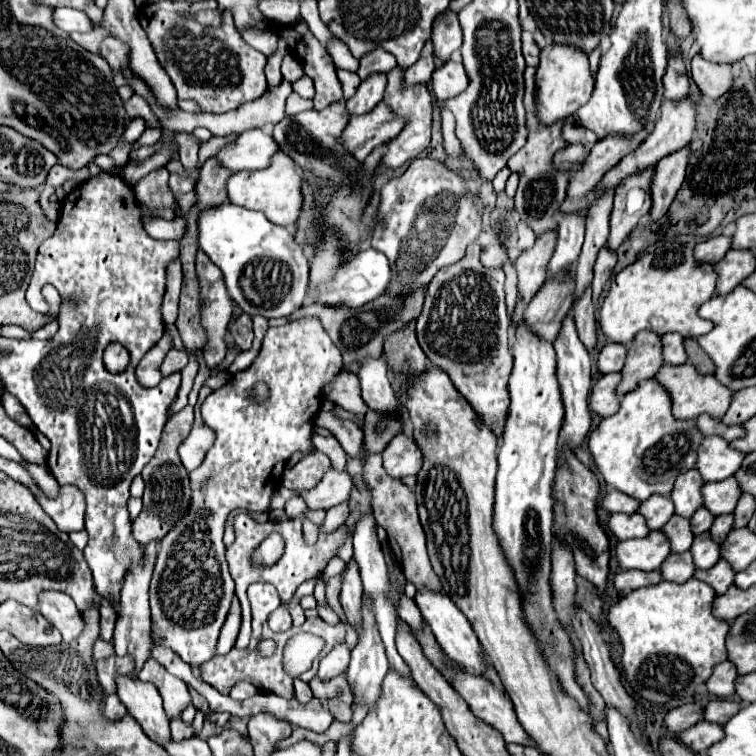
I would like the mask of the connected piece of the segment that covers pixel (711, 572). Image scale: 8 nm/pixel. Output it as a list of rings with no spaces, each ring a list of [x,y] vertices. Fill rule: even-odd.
[[[719,560],[713,568],[709,568],[709,570],[697,570],[693,576],[699,578],[699,580],[703,580],[703,582],[707,582],[715,590],[715,594],[721,596],[733,584],[735,572],[733,572],[733,568],[725,560]]]

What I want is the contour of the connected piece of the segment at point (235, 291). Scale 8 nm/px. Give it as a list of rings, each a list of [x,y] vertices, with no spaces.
[[[225,202],[217,208],[209,208],[199,218],[199,246],[211,258],[211,262],[221,268],[229,296],[241,306],[245,314],[279,318],[289,316],[291,312],[303,306],[309,284],[309,260],[303,254],[303,248],[295,242],[295,236],[283,226],[269,222],[265,214],[245,210],[231,202]]]

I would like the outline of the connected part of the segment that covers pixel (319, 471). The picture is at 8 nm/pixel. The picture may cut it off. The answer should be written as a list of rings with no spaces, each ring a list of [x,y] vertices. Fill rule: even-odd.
[[[313,452],[311,456],[305,456],[299,464],[295,464],[291,470],[285,470],[283,486],[289,486],[293,490],[313,488],[317,482],[321,482],[329,466],[331,462],[323,452]]]

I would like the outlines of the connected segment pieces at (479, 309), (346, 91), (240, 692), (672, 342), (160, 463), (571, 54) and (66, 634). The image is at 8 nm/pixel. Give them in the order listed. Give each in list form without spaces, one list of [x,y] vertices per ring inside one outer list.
[[[469,244],[465,258],[435,274],[429,284],[421,318],[417,320],[417,338],[431,364],[449,374],[455,388],[501,442],[509,414],[507,380],[513,368],[513,356],[509,350],[511,320],[505,308],[505,272],[485,270],[479,262],[479,254],[481,246]]]
[[[337,68],[337,76],[339,76],[341,84],[343,84],[343,97],[345,100],[349,100],[349,98],[356,93],[358,86],[361,83],[361,79],[355,72],[341,70],[341,68]]]
[[[239,682],[239,684],[235,684],[233,686],[233,690],[231,690],[231,698],[237,698],[237,700],[243,700],[243,698],[251,698],[253,694],[257,694],[257,688],[253,686],[253,684],[249,684],[249,682]]]
[[[663,334],[663,360],[667,364],[685,364],[685,348],[683,348],[683,336],[681,334]]]
[[[185,406],[181,412],[173,414],[169,422],[165,424],[161,444],[153,456],[153,460],[143,468],[143,480],[145,480],[145,494],[143,494],[143,510],[141,514],[133,520],[133,536],[137,542],[149,544],[149,542],[159,542],[169,530],[187,514],[191,506],[191,488],[189,488],[189,472],[183,468],[177,448],[179,444],[189,436],[193,426],[193,410],[191,406]]]
[[[551,44],[541,50],[541,64],[537,68],[537,108],[539,118],[545,124],[553,124],[561,118],[573,116],[579,106],[583,106],[593,92],[593,74],[589,68],[587,54],[581,54],[575,46]]]
[[[43,590],[39,594],[39,612],[55,628],[59,628],[65,644],[83,632],[83,616],[79,614],[73,599],[63,592]]]

